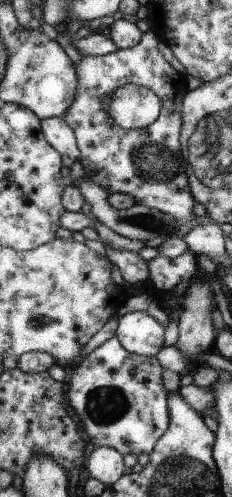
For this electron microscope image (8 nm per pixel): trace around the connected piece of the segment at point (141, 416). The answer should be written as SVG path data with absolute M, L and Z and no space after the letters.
M114 335L68 369L67 398L95 447L111 447L125 454L151 454L170 426L163 367L157 357L130 353Z

